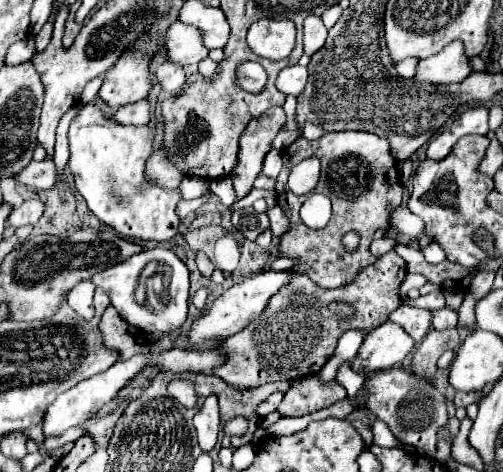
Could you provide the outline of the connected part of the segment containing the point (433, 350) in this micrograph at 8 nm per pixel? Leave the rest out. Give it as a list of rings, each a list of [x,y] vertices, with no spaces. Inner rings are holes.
[[[457,327],[453,329],[431,329],[421,347],[417,349],[415,357],[413,357],[413,373],[425,381],[433,381],[435,373],[437,373],[437,359],[443,351],[447,349],[457,349],[459,347],[459,331]]]

